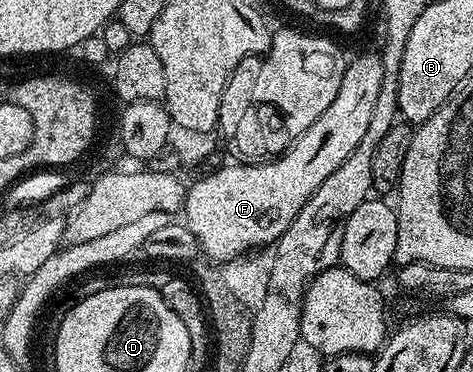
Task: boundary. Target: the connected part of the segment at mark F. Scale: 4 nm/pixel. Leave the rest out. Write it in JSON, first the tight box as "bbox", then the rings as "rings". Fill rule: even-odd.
{"bbox":[185,51,383,262],"rings":[[[378,51],[363,52],[356,60],[348,63],[345,74],[341,78],[341,90],[337,90],[337,98],[329,102],[329,110],[305,130],[296,140],[283,151],[282,156],[276,156],[273,160],[265,160],[261,164],[244,164],[231,162],[228,168],[219,168],[208,176],[203,176],[195,185],[186,189],[185,223],[191,229],[191,233],[197,238],[202,255],[208,261],[226,262],[242,257],[250,248],[263,248],[274,245],[275,241],[285,234],[285,230],[297,218],[301,206],[309,202],[309,198],[357,150],[357,142],[365,138],[365,130],[369,130],[369,121],[373,114],[373,105],[377,102],[377,94],[381,92],[383,81],[383,58]]]}

